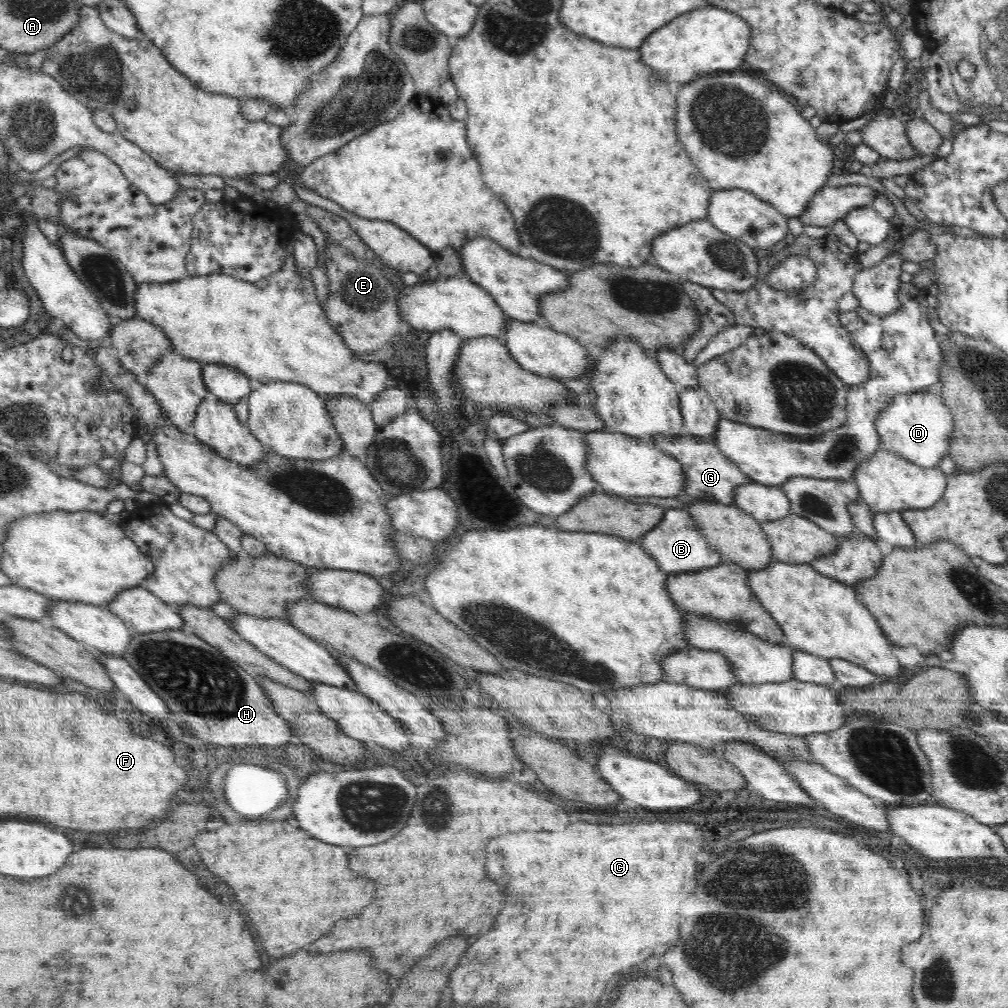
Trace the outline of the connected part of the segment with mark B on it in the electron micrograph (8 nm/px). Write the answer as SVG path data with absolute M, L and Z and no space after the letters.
M665 509L664 518L658 522L658 526L652 532L646 532L641 537L641 546L644 551L658 561L660 570L668 575L677 573L698 573L698 570L712 568L722 564L721 555L714 551L706 541L702 531L696 527L696 521L686 509Z

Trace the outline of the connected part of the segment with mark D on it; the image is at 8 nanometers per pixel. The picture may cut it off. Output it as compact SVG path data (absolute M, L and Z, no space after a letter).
M933 387L910 394L896 394L892 402L876 416L874 426L882 449L896 453L922 468L937 468L940 460L948 456L950 434L954 430L954 415L944 403L942 395Z

